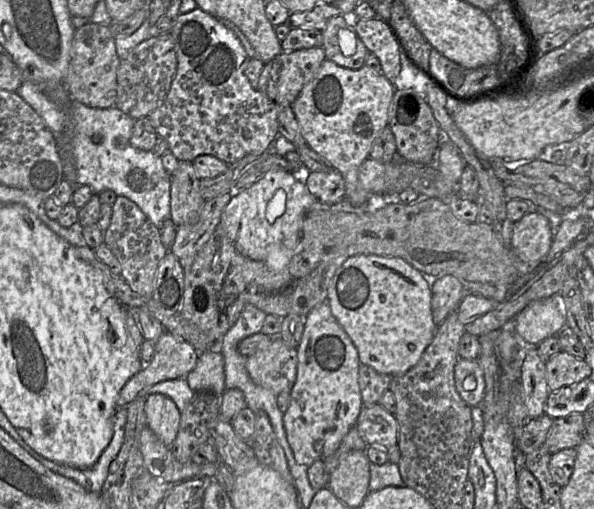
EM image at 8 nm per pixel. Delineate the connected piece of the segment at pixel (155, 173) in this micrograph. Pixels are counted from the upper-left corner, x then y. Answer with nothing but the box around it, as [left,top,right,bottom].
[16,80,171,229]

